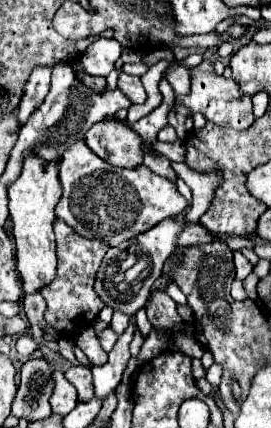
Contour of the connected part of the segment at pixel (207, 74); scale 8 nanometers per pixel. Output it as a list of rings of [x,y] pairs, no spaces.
[[[203,59],[197,67],[191,69],[191,91],[189,95],[177,95],[177,101],[189,107],[193,113],[201,111],[207,121],[213,121],[221,127],[231,127],[237,131],[247,129],[255,119],[251,111],[251,97],[243,95],[233,79],[225,79],[223,75],[215,75],[213,63],[209,59]]]

